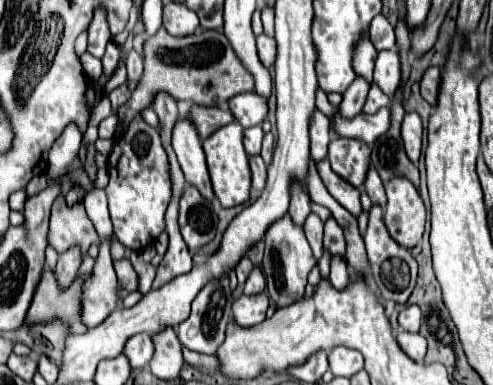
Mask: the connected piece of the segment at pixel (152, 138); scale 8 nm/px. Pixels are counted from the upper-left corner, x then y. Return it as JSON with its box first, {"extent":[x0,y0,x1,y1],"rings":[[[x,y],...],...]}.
{"extent":[106,115,172,251],"rings":[[[140,115],[130,121],[128,129],[118,139],[118,145],[120,157],[116,165],[110,165],[108,169],[110,183],[106,187],[114,235],[124,247],[142,251],[164,231],[164,213],[172,197],[172,189],[168,185],[168,157],[160,145],[158,131],[144,123]]]}

